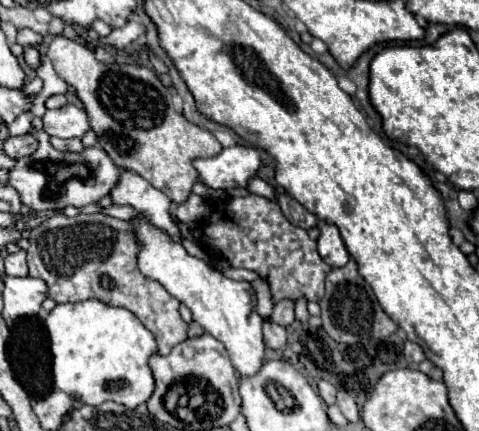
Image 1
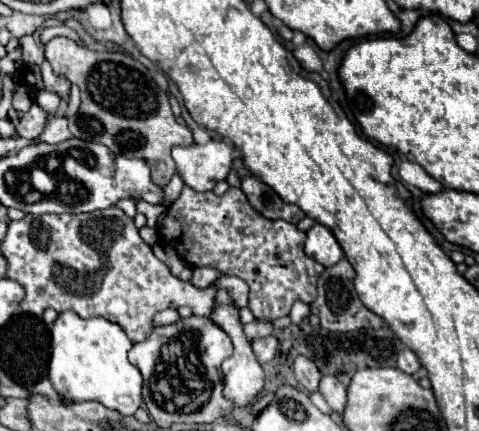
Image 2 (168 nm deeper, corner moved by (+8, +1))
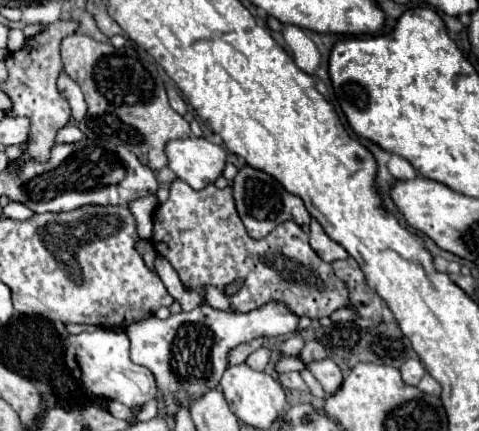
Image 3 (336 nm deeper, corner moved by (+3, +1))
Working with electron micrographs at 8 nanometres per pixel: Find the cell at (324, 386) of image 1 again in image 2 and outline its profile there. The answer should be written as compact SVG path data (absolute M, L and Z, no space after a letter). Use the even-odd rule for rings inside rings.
M298 355L294 359L294 375L296 375L296 381L306 387L308 391L318 391L318 383L320 383L320 371L316 367L314 361Z

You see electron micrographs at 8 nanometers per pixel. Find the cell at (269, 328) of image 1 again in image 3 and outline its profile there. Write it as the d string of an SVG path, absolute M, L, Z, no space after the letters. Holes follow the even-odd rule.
M261 347L261 349L257 349L255 353L251 353L245 363L247 363L251 369L255 369L255 371L265 371L269 359L271 359L271 351L269 351L267 347Z

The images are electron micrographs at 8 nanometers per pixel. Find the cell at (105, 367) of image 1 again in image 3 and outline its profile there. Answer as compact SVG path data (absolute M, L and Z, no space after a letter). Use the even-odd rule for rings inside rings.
M97 327L79 335L67 335L63 345L65 353L75 355L75 363L81 371L81 385L91 395L103 397L107 401L119 401L129 409L141 407L145 401L157 397L157 387L151 371L141 365L135 365L129 359L129 337L125 331Z

